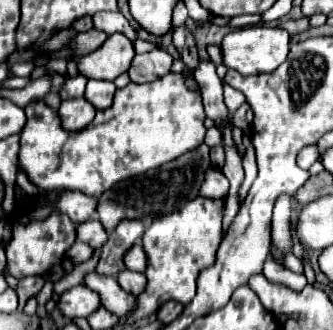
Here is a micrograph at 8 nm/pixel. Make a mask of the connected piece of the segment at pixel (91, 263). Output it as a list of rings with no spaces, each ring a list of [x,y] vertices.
[[[96,251],[96,255],[94,255],[94,257],[91,257],[83,264],[76,265],[71,273],[54,283],[54,292],[62,294],[74,286],[80,285],[85,275],[95,270],[99,258],[100,251]]]

